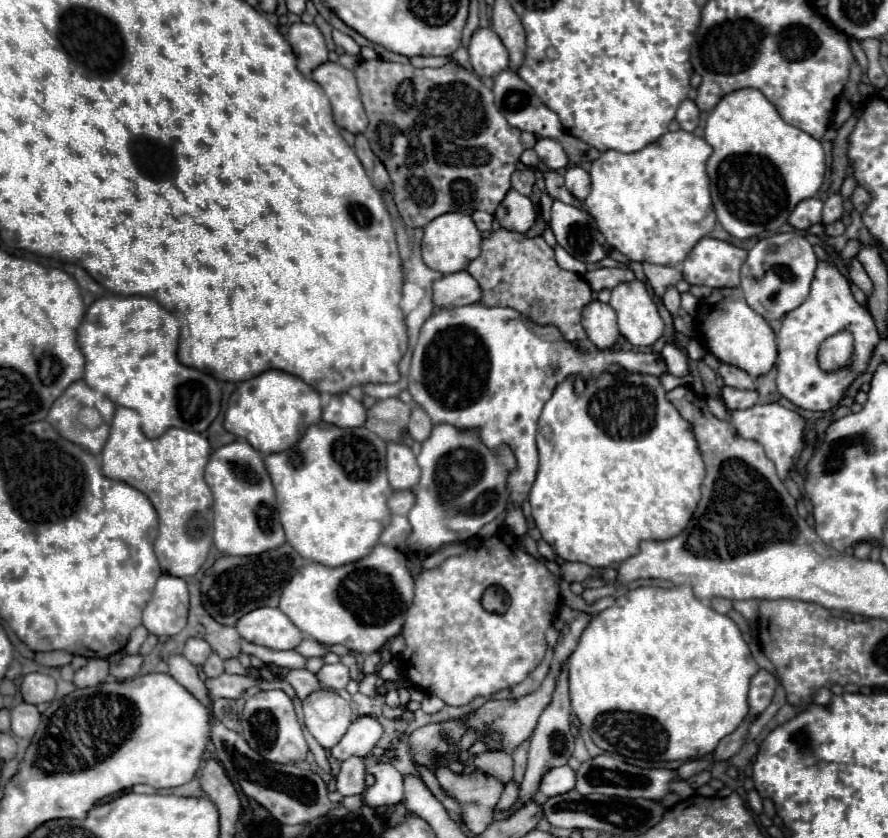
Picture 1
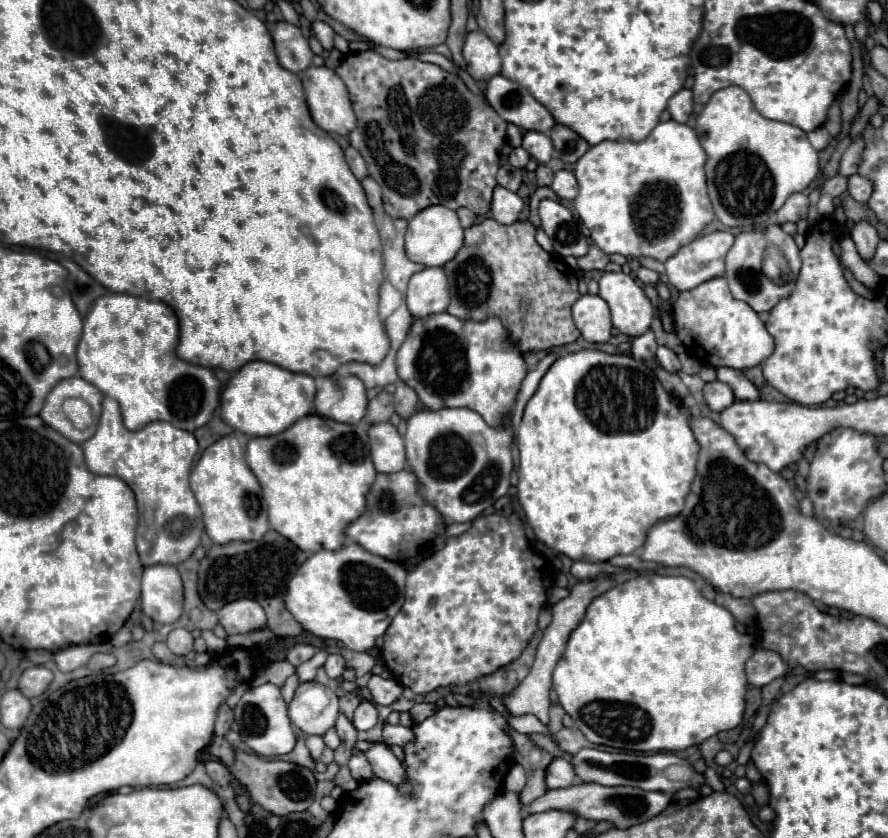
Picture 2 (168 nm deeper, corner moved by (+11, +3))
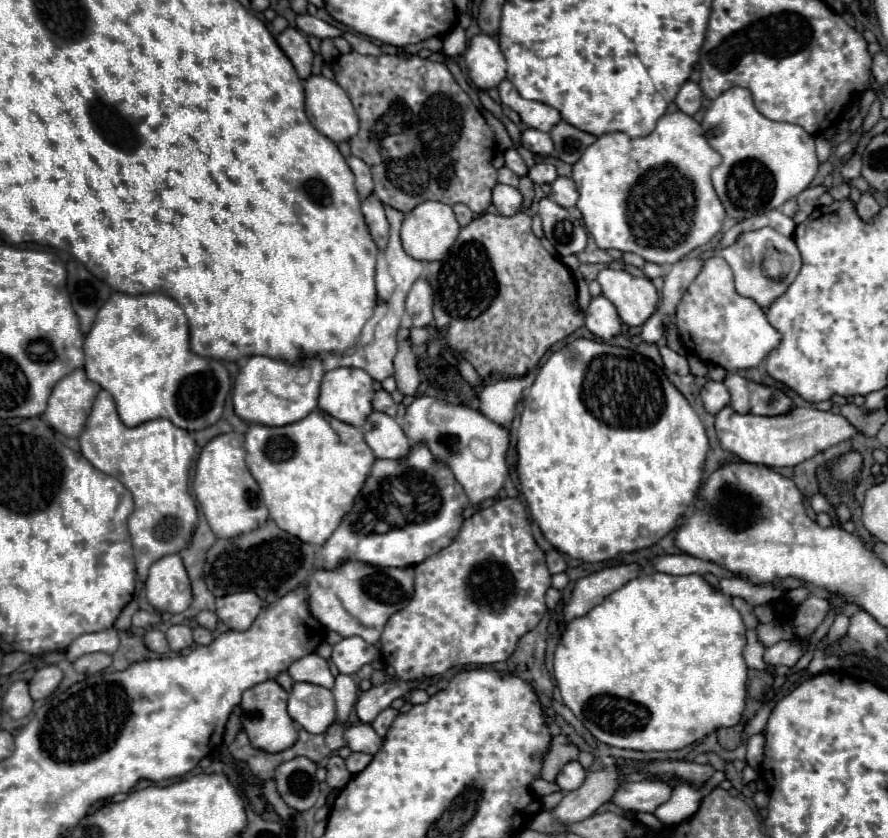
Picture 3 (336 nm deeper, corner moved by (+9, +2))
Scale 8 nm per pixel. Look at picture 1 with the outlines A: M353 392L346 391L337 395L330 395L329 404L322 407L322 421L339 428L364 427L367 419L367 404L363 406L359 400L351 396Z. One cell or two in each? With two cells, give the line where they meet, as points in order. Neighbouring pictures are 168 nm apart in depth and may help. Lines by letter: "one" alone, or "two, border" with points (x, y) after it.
A: one

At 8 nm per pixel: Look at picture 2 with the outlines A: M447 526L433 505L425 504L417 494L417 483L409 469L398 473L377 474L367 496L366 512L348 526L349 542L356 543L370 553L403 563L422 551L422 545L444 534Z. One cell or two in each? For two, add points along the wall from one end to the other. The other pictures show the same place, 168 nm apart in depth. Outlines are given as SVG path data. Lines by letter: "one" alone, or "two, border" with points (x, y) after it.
A: one

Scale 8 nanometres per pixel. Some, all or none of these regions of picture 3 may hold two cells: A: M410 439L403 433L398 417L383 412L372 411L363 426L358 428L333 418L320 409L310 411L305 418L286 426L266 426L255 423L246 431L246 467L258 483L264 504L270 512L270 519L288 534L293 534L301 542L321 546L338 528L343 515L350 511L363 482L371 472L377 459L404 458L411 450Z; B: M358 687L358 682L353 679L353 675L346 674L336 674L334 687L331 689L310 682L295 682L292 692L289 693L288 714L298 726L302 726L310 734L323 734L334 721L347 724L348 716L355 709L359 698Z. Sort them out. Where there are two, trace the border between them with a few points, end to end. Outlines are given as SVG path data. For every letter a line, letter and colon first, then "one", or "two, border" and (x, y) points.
A: two, border (360, 428), (366, 445), (376, 459)
B: two, border (331, 689), (336, 711), (335, 720)

